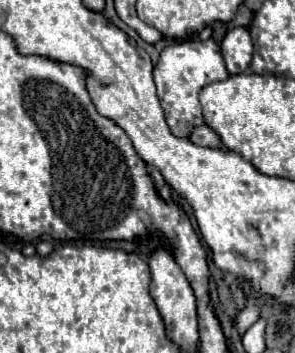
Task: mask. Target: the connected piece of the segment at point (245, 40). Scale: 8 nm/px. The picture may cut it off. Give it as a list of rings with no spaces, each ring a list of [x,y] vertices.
[[[233,28],[221,42],[221,54],[225,58],[229,74],[241,74],[249,68],[253,56],[253,40],[247,28]]]

